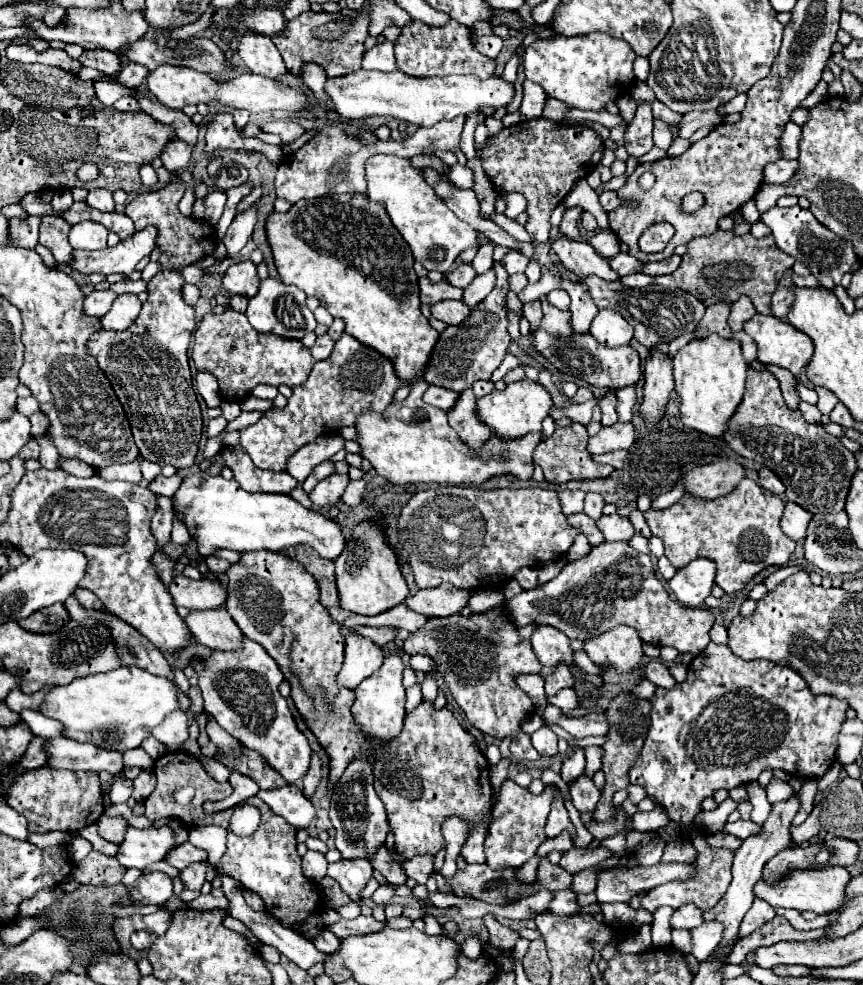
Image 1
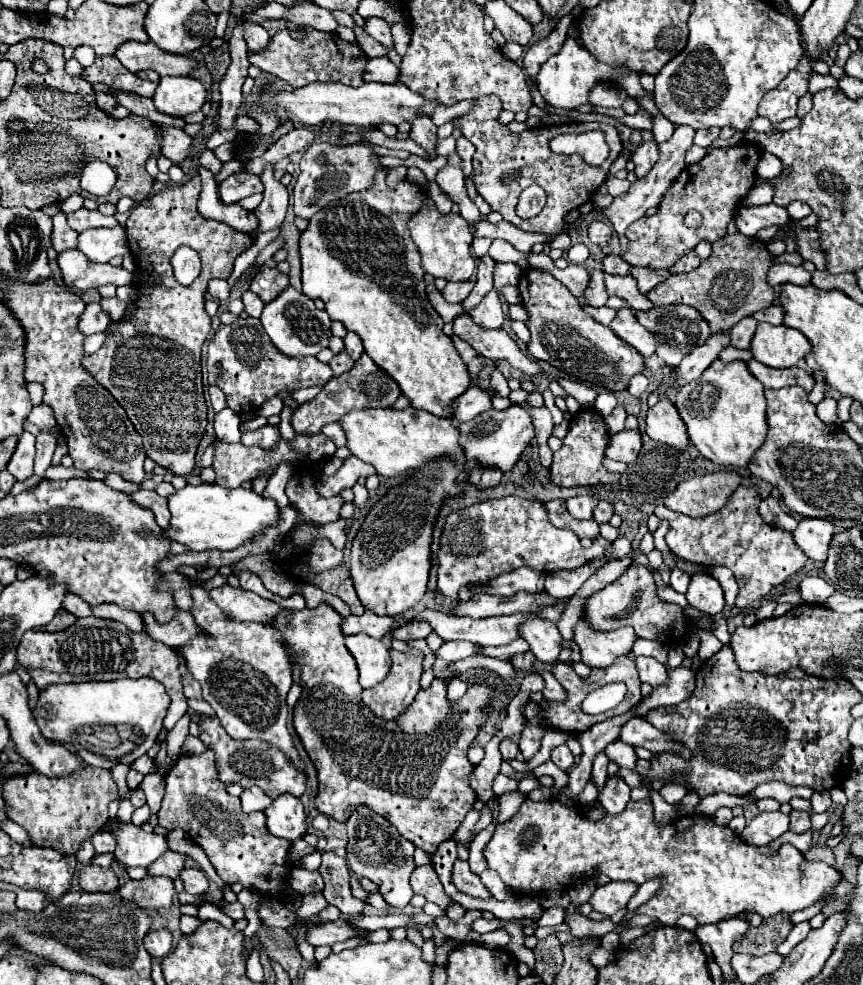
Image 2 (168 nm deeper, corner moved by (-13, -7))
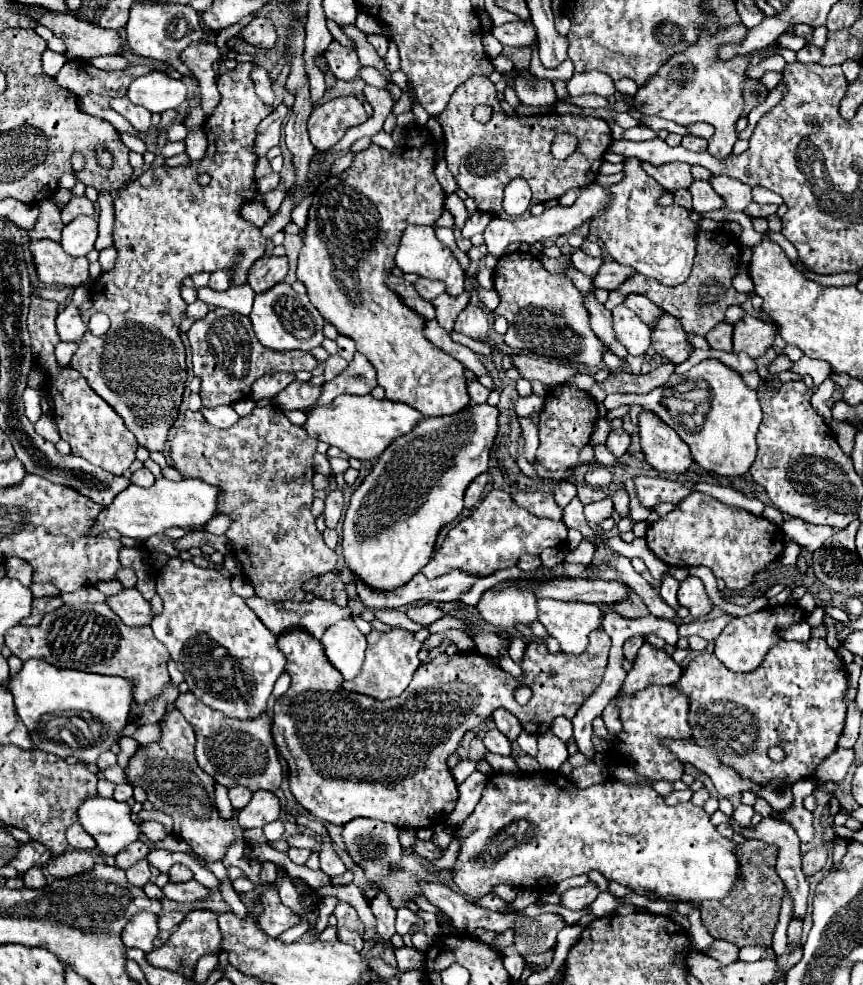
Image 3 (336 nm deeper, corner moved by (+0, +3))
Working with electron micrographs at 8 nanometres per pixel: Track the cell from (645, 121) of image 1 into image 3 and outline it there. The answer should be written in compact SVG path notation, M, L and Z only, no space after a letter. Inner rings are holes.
M636 157L624 159L624 179L618 185L608 187L614 195L614 203L606 213L596 215L590 227L604 241L606 253L622 263L634 267L638 273L652 277L664 285L680 285L688 279L694 259L694 237L698 233L698 225L690 221L688 211L680 205L660 207L656 199L662 195L662 185L658 185L648 173L642 169L642 161Z

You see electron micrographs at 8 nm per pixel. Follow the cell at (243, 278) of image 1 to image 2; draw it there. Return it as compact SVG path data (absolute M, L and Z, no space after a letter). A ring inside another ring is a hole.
M263 267L253 279L251 279L251 285L249 289L253 293L257 293L263 303L269 303L273 301L285 287L289 285L289 275L281 273L279 269L275 267Z

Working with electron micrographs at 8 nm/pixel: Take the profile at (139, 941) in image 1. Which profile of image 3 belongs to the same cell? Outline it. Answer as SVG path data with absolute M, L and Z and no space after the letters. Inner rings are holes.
M136 913L136 917L132 917L132 921L128 921L128 925L122 931L122 941L126 943L126 947L136 947L142 949L144 953L154 949L154 939L158 937L158 915L154 913Z

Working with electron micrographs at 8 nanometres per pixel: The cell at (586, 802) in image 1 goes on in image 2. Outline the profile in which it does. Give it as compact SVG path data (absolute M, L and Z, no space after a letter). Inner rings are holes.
M603 751L595 755L595 761L593 761L593 781L595 781L597 789L601 785L605 785L605 779L607 779L607 763L609 763L609 759L607 759L607 755Z

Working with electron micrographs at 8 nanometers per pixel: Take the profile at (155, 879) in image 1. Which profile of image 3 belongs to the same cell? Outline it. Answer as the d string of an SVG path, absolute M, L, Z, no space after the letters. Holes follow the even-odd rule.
M138 861L136 865L132 865L128 871L126 871L126 875L128 875L128 881L132 883L132 885L136 885L136 887L144 887L148 881L150 881L150 877L152 877L152 873L150 873L150 863L148 861Z

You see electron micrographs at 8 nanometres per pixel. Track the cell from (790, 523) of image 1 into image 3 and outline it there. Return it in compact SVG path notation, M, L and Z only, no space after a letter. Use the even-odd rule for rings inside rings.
M798 517L786 519L782 523L782 533L786 539L798 543L802 549L814 553L816 549L820 549L820 545L824 545L824 541L834 533L832 527L822 527L822 525L812 525L806 521L800 521Z

